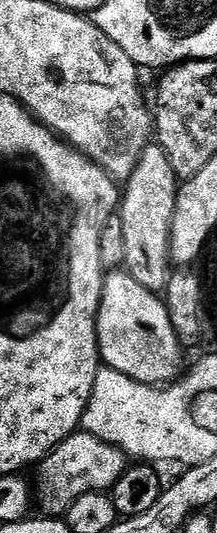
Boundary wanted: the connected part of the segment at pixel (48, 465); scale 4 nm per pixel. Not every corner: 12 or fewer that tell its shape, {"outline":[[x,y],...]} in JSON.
{"outline":[[85,432],[33,471],[43,515],[65,516],[90,490],[109,491],[126,453]]}

